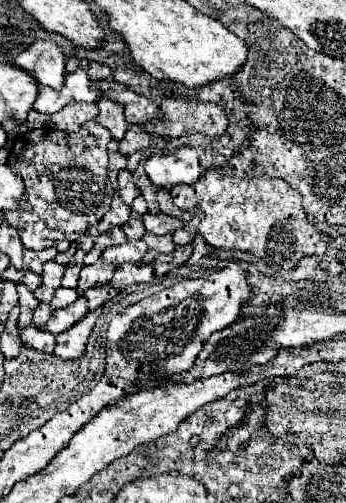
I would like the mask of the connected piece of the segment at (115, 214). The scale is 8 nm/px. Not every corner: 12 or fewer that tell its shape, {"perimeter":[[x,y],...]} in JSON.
{"perimeter":[[112,197],[108,213],[102,217],[98,231],[104,233],[112,225],[124,225],[130,219],[130,207]]}

